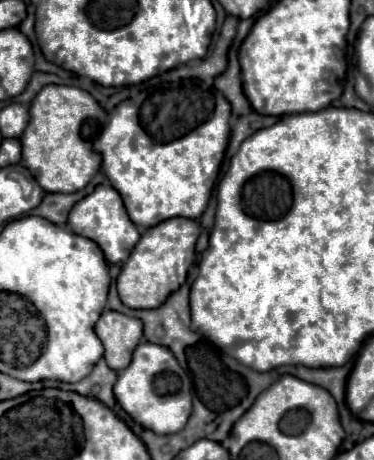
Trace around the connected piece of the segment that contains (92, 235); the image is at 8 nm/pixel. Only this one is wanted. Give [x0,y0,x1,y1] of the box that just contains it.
[67,185,141,263]

